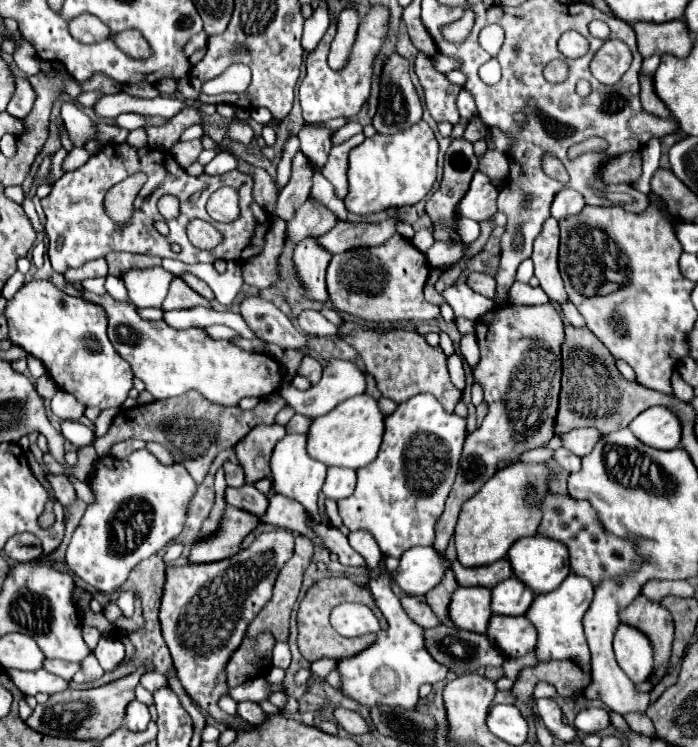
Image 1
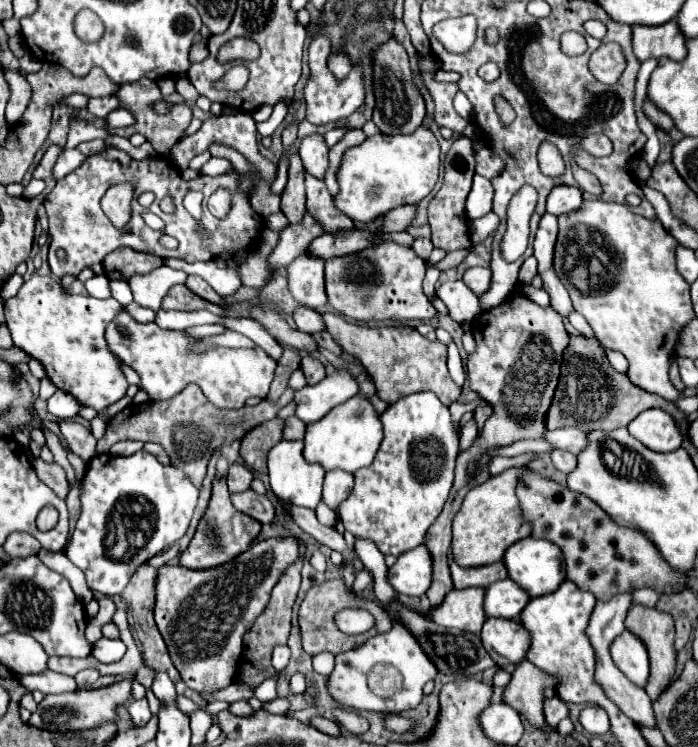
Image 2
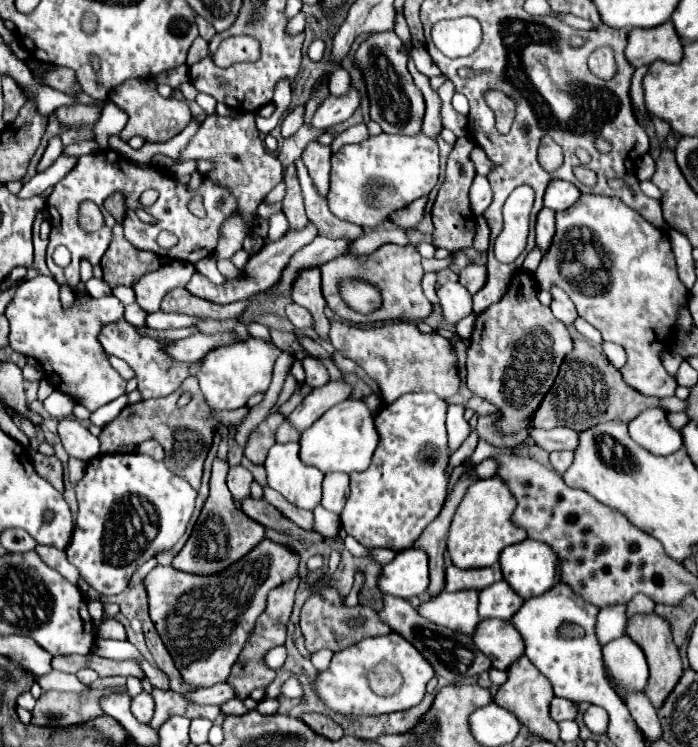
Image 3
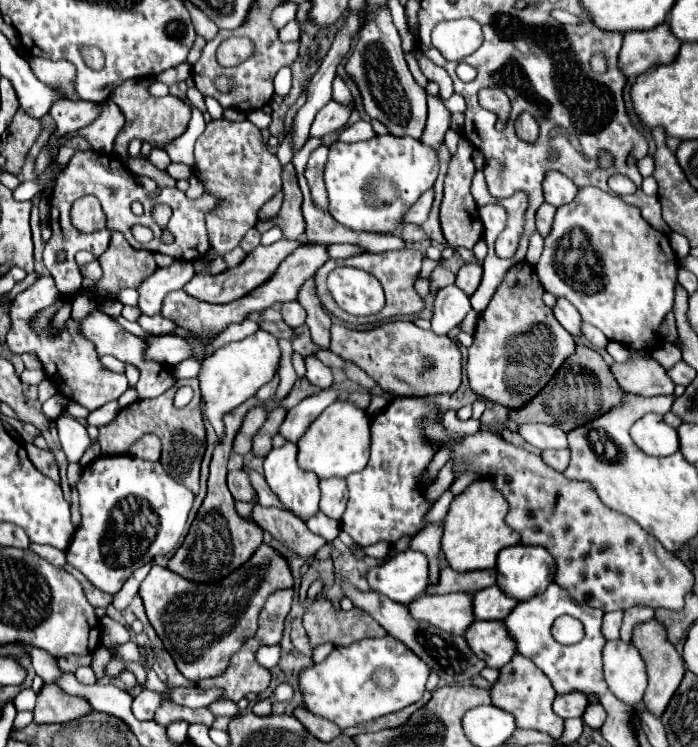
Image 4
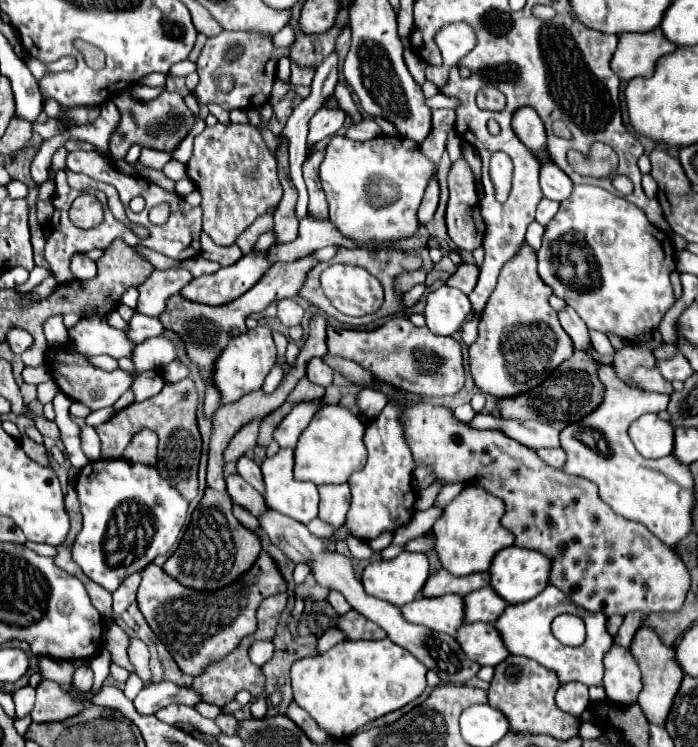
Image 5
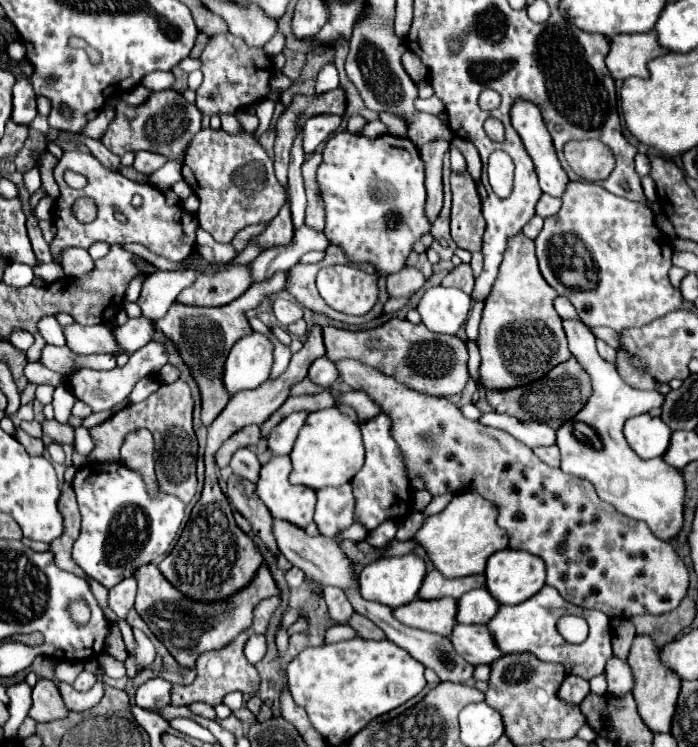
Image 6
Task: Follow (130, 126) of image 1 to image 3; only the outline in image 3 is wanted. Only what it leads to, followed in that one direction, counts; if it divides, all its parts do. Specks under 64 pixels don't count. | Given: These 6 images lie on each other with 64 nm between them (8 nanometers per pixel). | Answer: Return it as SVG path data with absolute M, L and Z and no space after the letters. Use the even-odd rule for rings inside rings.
M108 104L102 110L102 116L94 126L94 140L100 144L100 150L108 150L108 136L118 134L126 126L126 122L128 122L128 114L116 104Z

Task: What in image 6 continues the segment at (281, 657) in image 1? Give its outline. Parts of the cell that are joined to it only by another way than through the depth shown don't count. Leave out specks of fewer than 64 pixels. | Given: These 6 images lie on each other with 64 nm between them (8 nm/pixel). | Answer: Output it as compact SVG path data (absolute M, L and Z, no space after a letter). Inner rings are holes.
M252 634L246 642L244 654L246 654L250 664L258 664L266 656L266 638L260 634Z

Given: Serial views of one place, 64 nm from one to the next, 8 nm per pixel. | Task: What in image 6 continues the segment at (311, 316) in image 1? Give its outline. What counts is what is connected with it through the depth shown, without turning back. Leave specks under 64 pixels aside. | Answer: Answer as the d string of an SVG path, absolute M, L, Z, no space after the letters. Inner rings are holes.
M278 298L278 300L274 300L274 314L280 320L280 324L290 326L296 320L302 318L302 306L298 302L294 302L294 300Z

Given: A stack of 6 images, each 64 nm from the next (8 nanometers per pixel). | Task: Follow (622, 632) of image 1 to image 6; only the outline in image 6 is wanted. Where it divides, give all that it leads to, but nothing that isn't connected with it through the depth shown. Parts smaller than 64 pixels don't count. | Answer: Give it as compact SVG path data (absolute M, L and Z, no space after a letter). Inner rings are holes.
M612 656L612 660L606 662L606 682L610 696L630 694L634 690L634 676L630 664L618 656Z

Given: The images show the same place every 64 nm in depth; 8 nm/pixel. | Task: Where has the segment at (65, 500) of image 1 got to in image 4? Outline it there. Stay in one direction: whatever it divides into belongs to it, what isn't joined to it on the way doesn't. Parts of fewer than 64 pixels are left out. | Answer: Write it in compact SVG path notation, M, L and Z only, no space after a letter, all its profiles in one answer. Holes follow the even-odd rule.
M26 444L26 452L28 452L30 462L32 462L44 476L48 476L48 478L52 478L54 482L60 484L58 464L56 464L52 452L48 452L48 450L40 450L40 448L36 448L34 444Z

